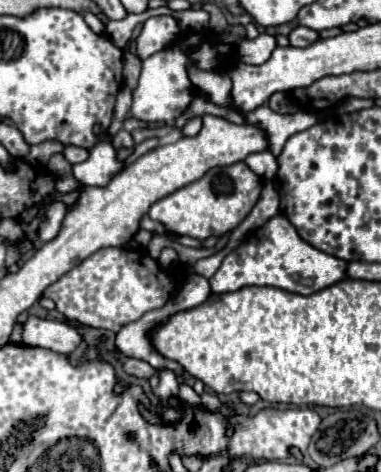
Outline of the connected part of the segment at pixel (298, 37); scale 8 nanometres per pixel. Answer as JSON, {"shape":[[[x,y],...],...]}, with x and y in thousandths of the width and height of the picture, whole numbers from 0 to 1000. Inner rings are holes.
{"shape":[[[782,55],[761,68],[761,97],[777,97],[777,102],[803,102],[814,97],[819,89],[829,89],[840,81],[840,72],[829,64],[814,64],[803,55]]]}

